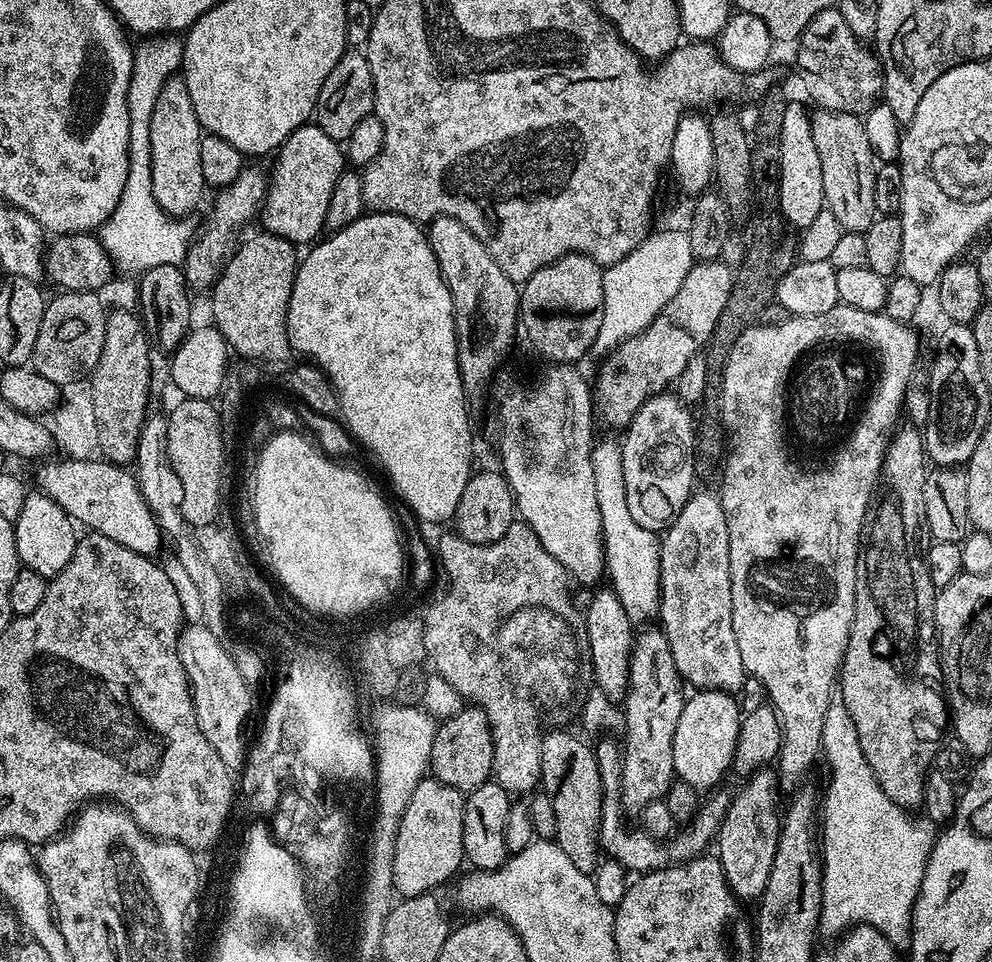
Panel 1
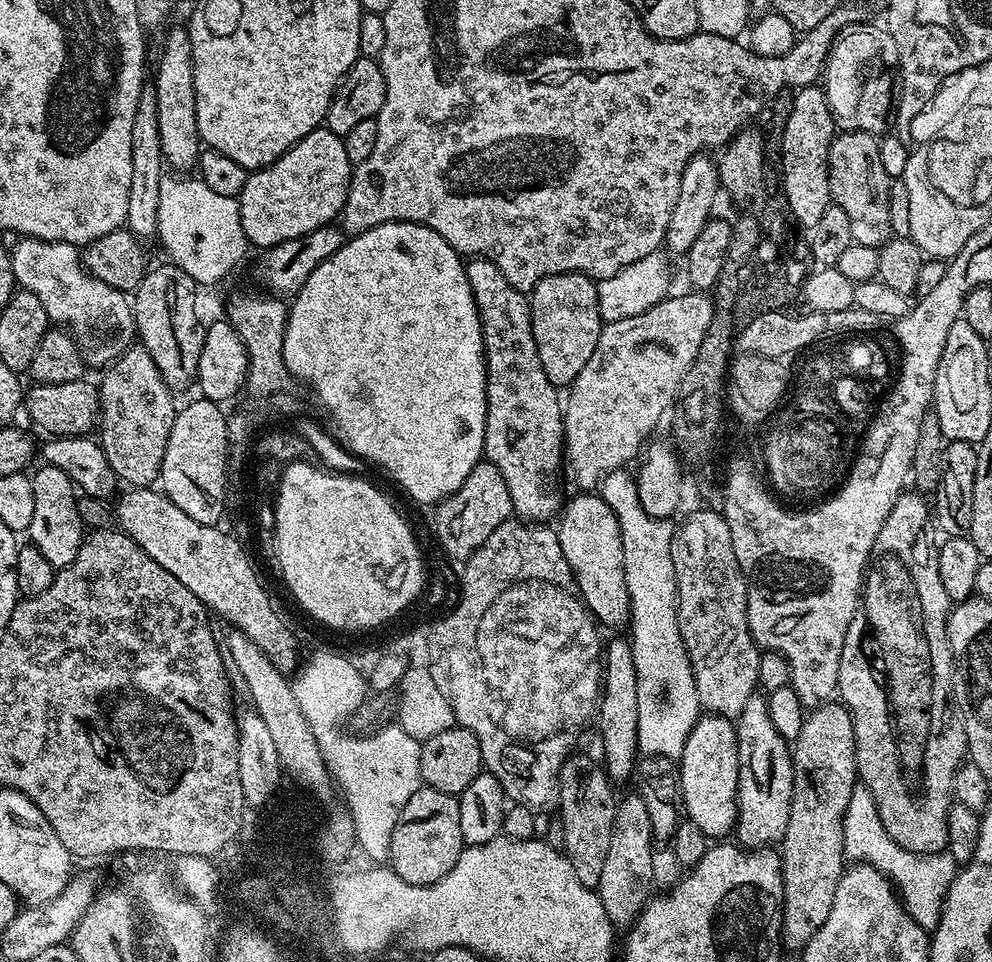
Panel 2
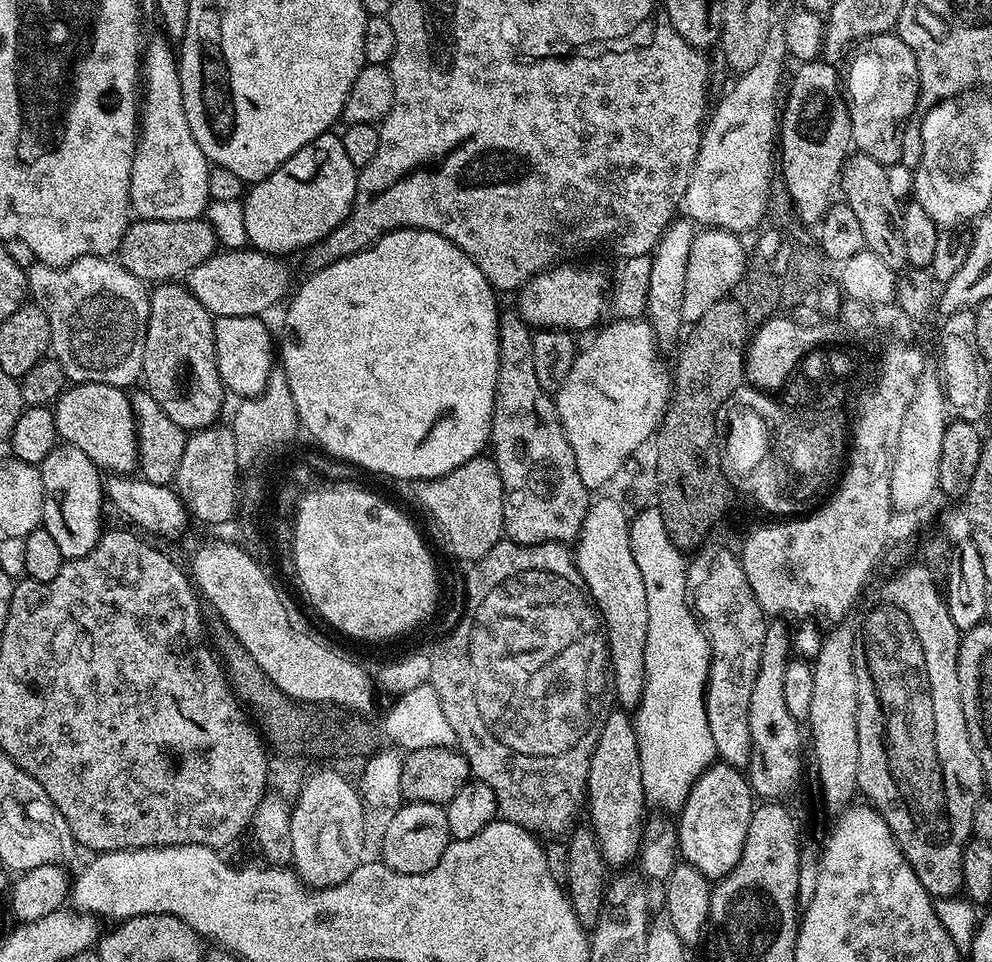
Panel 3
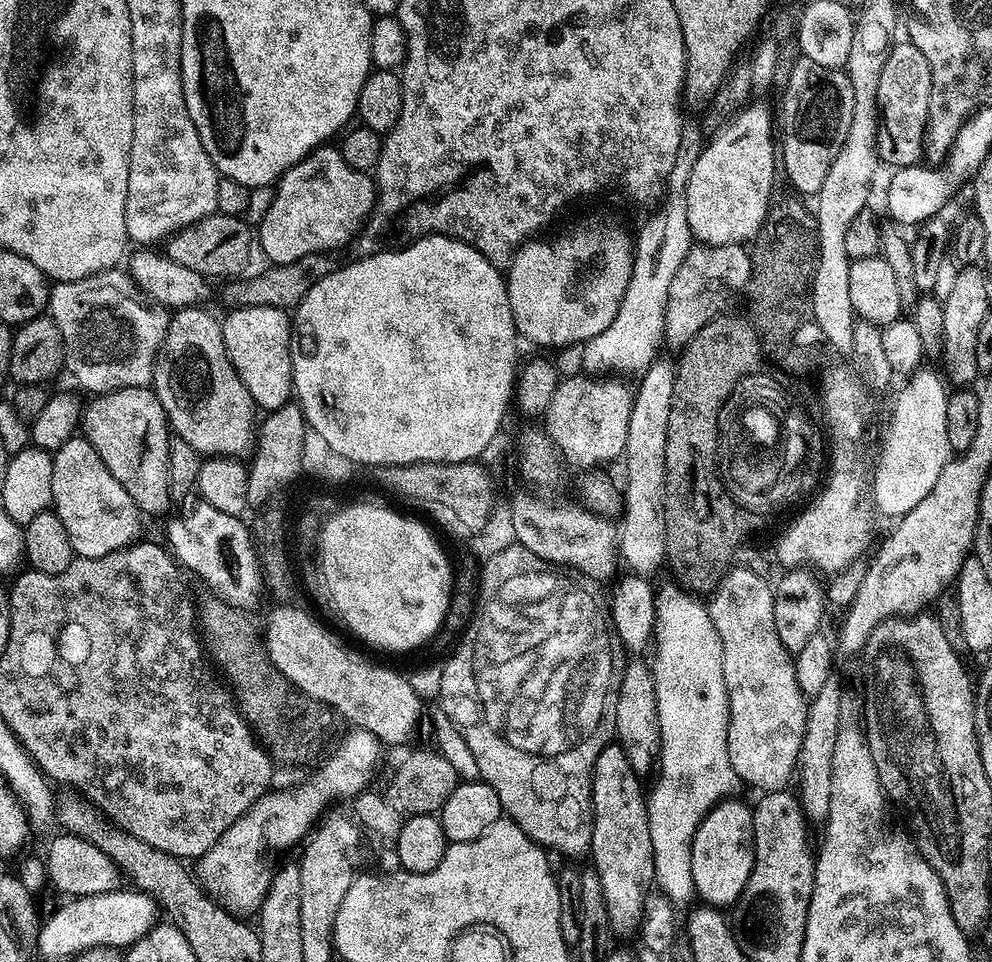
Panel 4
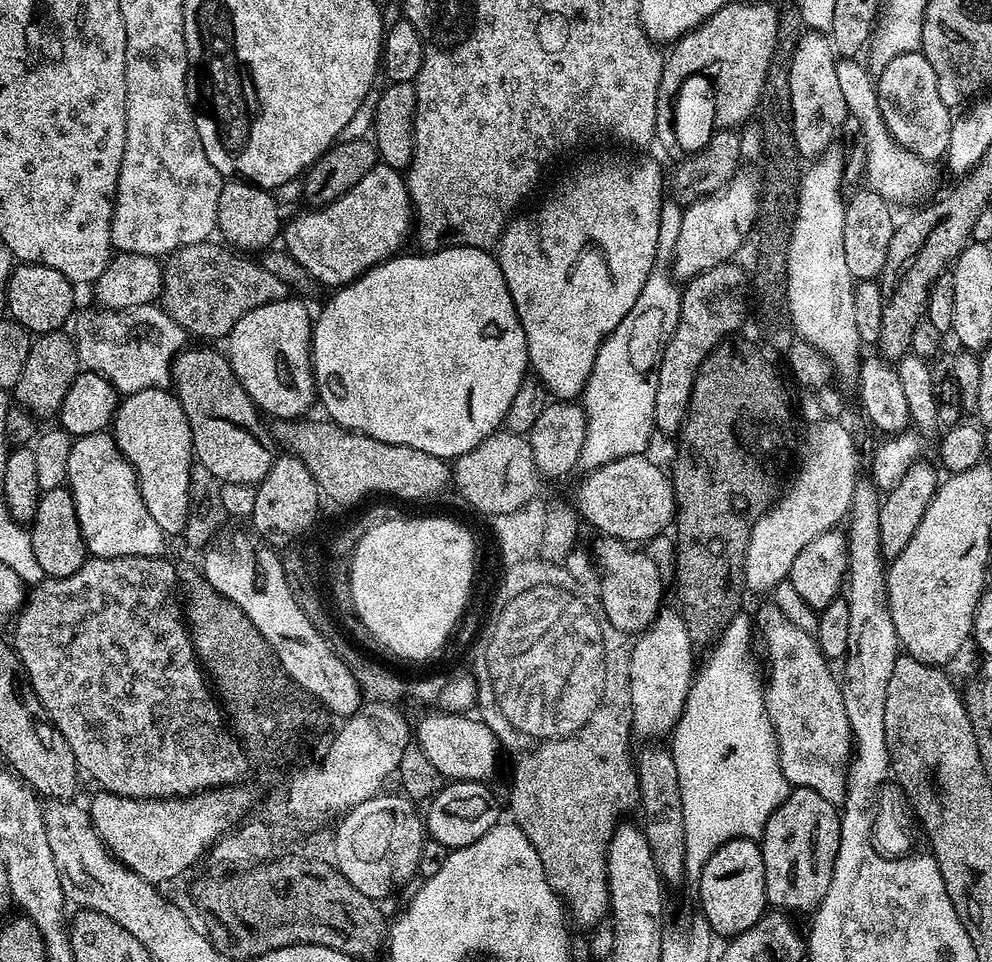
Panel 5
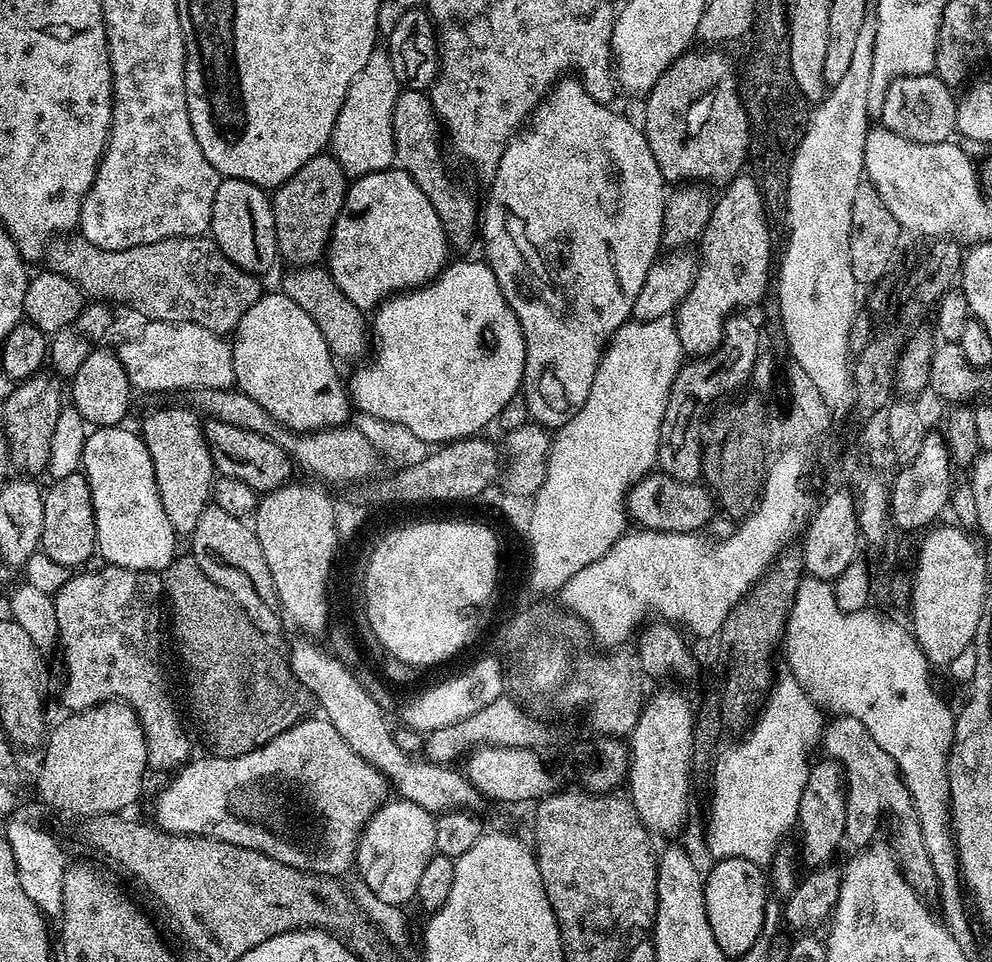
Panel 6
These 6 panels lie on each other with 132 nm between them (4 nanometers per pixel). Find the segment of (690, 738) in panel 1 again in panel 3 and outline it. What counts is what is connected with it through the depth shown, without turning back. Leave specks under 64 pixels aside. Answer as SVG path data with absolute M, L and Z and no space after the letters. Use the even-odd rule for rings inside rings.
M713 762L690 790L678 813L677 838L683 863L702 870L708 881L722 879L742 858L754 807L754 793L741 769Z

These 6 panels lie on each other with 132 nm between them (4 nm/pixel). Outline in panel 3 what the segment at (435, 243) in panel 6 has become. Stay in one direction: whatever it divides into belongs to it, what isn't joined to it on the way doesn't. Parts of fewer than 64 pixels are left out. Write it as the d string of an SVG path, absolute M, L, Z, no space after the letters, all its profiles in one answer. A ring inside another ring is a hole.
M335 131L323 132L314 142L302 146L274 174L255 181L242 203L246 214L248 244L257 252L283 257L284 252L307 250L326 238L350 214L356 197L358 169L346 154Z

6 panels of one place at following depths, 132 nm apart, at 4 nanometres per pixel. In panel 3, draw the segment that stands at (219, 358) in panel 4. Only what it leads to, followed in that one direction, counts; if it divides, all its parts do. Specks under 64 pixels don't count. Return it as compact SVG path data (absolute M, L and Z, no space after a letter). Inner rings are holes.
M160 282L151 289L148 297L148 325L142 358L144 367L142 380L148 393L170 416L170 421L185 430L213 427L219 421L216 419L219 418L220 411L224 408L226 389L218 374L213 323L212 313L204 309L202 302L198 302L198 298L194 298L183 283Z

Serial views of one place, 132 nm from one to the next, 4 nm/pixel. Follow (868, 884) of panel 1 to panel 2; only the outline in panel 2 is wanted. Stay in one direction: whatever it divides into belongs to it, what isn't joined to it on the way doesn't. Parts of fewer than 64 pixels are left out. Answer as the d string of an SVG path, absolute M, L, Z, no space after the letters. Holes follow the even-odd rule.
M863 786L854 789L850 794L850 806L846 806L844 851L853 861L877 868L883 876L892 881L900 897L900 903L912 915L914 922L918 922L918 926L926 930L938 926L944 899L958 871L958 861L947 850L921 854L898 846L898 842L894 842L894 838L886 834L886 826L882 826L882 818L878 818L874 798L870 790Z

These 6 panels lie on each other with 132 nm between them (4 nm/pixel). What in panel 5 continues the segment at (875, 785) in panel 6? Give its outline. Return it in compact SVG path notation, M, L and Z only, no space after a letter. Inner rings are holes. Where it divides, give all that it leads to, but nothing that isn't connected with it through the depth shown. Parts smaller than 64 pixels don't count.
M775 606L764 608L755 613L755 623L758 625L758 636L764 639L764 656L768 659L766 668L766 683L764 684L764 705L776 732L776 745L780 756L782 774L788 779L792 788L809 788L822 798L835 801L843 797L844 788L848 785L848 765L852 758L854 741L850 722L846 718L846 710L842 702L841 681L832 673L833 665L820 652L816 645L815 635L807 629L794 626Z

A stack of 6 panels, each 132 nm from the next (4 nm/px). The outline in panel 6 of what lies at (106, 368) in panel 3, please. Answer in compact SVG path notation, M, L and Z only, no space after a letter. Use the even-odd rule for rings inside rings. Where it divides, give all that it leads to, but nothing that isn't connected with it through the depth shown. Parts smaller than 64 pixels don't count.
M149 320L137 336L132 336L118 355L137 393L176 392L179 388L199 390L232 388L236 383L232 345L223 335L197 324L171 324Z

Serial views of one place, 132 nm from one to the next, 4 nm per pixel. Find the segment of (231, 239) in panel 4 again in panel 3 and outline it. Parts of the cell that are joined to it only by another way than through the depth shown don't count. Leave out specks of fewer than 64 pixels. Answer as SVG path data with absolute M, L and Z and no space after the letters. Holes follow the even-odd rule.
M207 219L141 220L129 223L118 249L120 265L145 282L172 282L187 277L194 266L218 251L216 231ZM152 280L152 281L151 281Z

